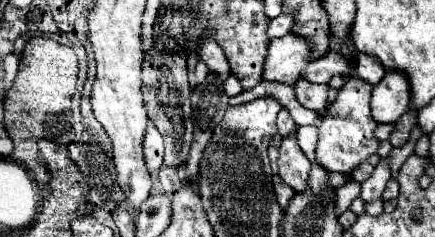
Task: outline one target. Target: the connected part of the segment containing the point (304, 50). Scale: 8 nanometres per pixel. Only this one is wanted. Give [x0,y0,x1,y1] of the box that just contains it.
[264,34,310,86]

